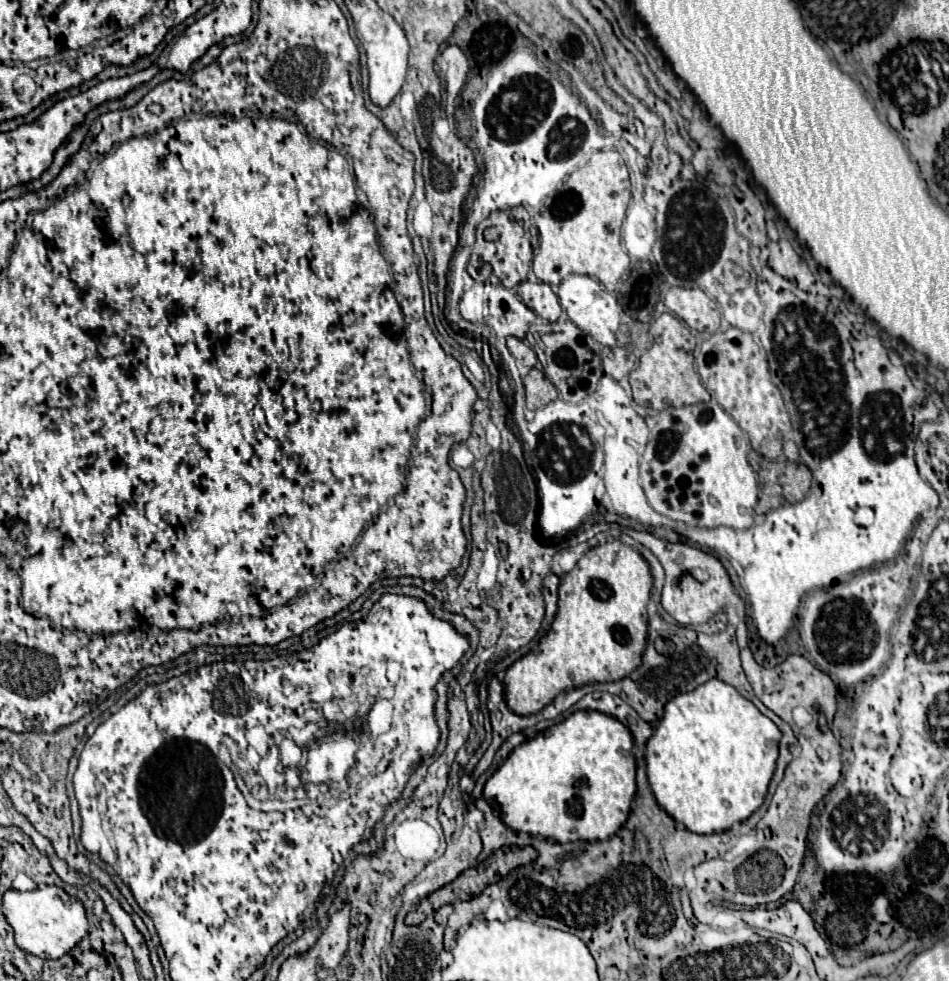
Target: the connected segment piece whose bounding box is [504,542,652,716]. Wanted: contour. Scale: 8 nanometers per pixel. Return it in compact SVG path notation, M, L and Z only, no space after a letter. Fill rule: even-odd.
M610 542L592 548L580 562L562 578L558 590L558 614L550 632L542 638L540 650L529 652L516 660L506 672L506 700L516 714L538 714L546 704L550 704L560 692L572 690L594 682L616 682L628 676L642 662L646 648L648 612L646 604L650 600L652 574L646 560L622 542Z

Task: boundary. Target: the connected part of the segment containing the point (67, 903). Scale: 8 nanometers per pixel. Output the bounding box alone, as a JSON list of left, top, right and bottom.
[2,884,90,958]

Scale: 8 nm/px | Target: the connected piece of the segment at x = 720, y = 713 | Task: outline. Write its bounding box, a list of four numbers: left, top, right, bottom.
[646,678,782,834]

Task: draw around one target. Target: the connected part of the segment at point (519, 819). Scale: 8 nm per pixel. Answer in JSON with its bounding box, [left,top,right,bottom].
[484,710,636,842]

